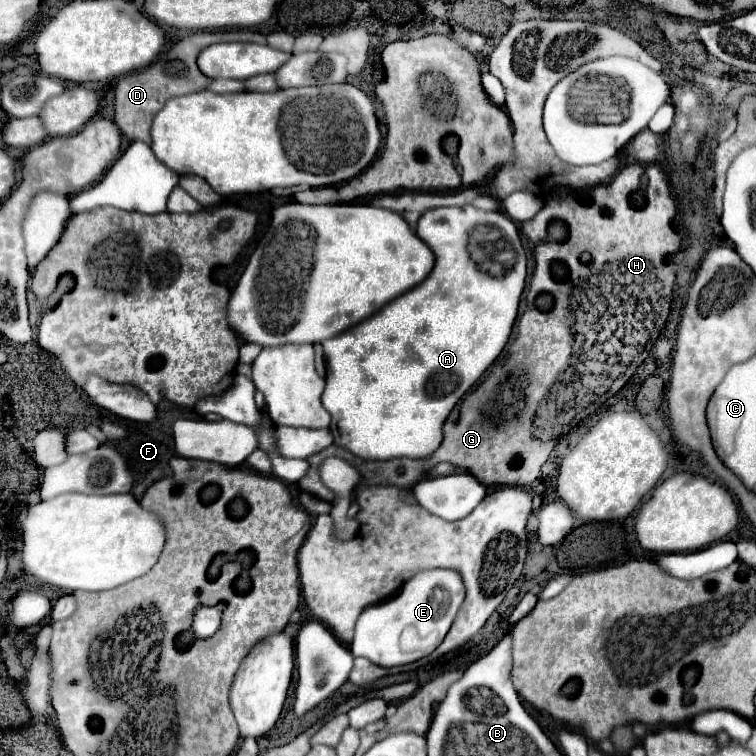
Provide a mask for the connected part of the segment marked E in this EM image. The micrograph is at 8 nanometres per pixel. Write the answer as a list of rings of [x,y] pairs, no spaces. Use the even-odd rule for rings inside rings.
[[[447,569],[421,571],[403,585],[397,597],[371,605],[359,615],[351,653],[355,657],[367,657],[379,667],[397,667],[419,661],[441,645],[463,599],[465,587],[459,573]]]

